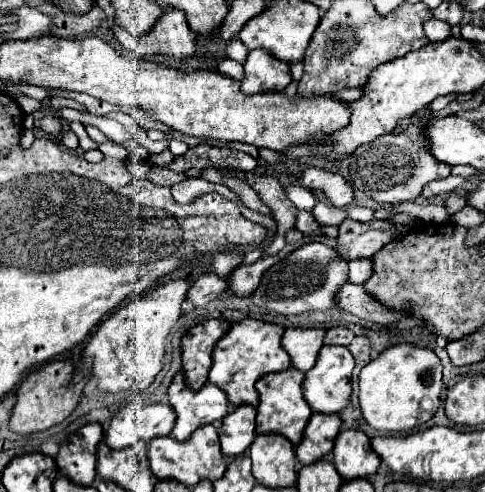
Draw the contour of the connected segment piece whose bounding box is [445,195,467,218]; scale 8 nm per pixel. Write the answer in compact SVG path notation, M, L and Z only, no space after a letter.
M452 195L448 197L447 200L445 201L445 206L447 207L447 211L449 213L450 218L466 205L467 205L466 200L457 195Z

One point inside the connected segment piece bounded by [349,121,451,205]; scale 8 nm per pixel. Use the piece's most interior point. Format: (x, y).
(392, 169)

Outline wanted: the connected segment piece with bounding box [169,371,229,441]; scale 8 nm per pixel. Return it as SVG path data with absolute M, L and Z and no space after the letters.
M183 371L173 377L169 387L169 403L177 413L177 421L171 431L177 441L187 441L199 427L221 421L227 415L229 405L227 395L211 383L203 385L199 391L189 389L185 385Z

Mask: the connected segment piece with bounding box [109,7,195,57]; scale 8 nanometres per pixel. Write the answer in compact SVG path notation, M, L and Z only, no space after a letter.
M163 7L161 17L153 23L149 33L145 33L143 37L135 37L127 33L113 17L109 19L109 25L117 41L137 57L151 53L189 57L195 51L195 33L189 29L185 15L175 7Z

